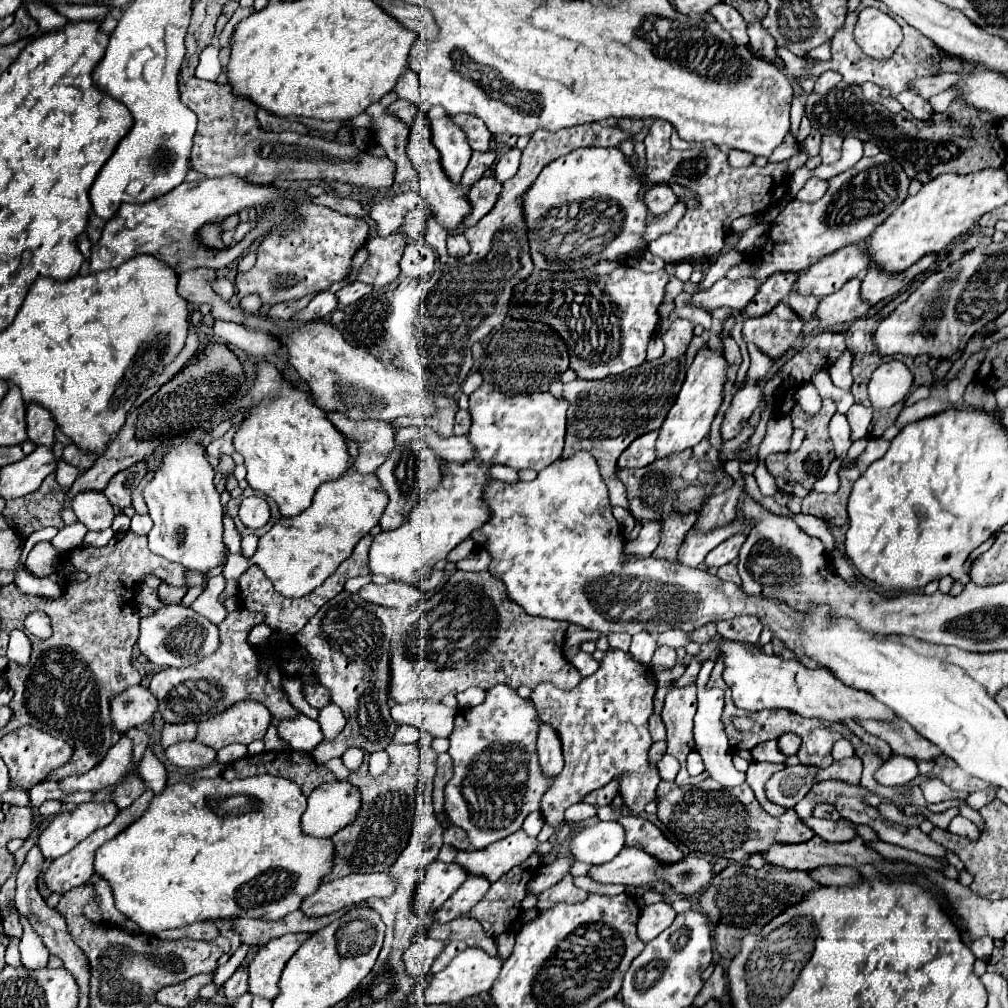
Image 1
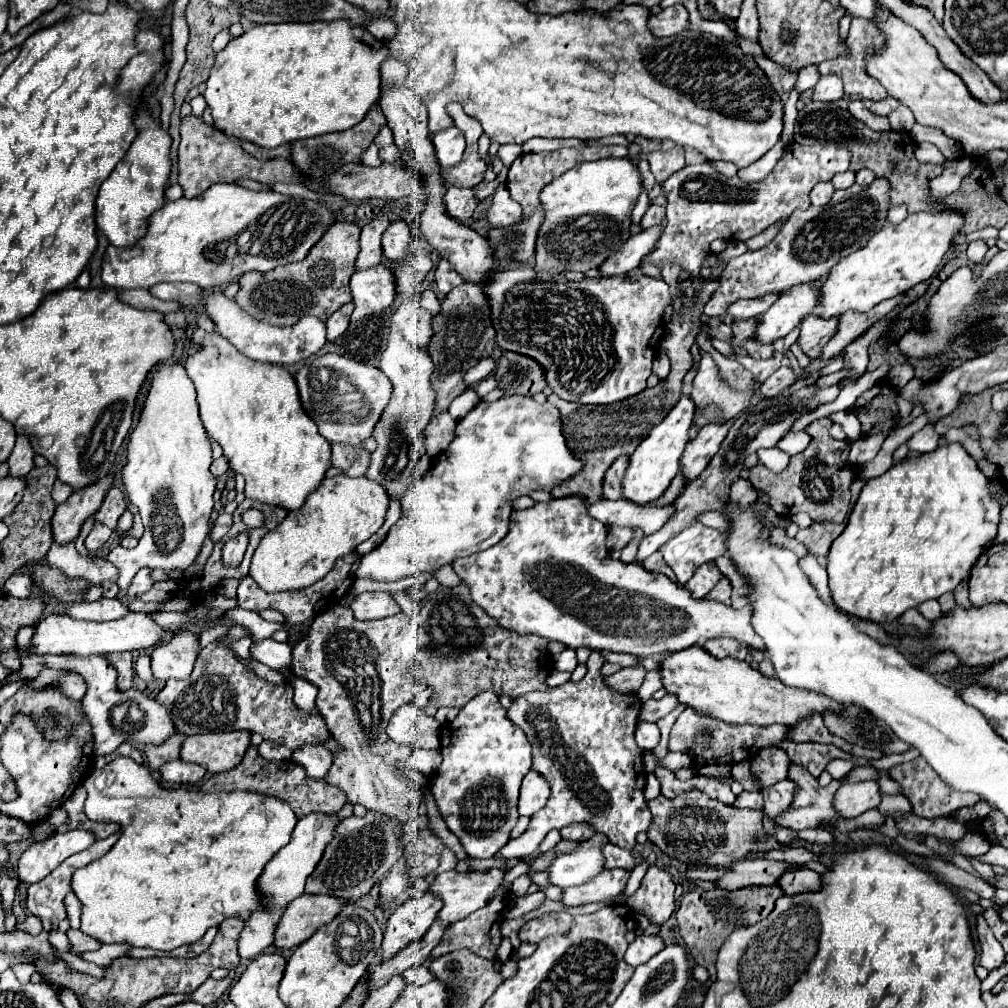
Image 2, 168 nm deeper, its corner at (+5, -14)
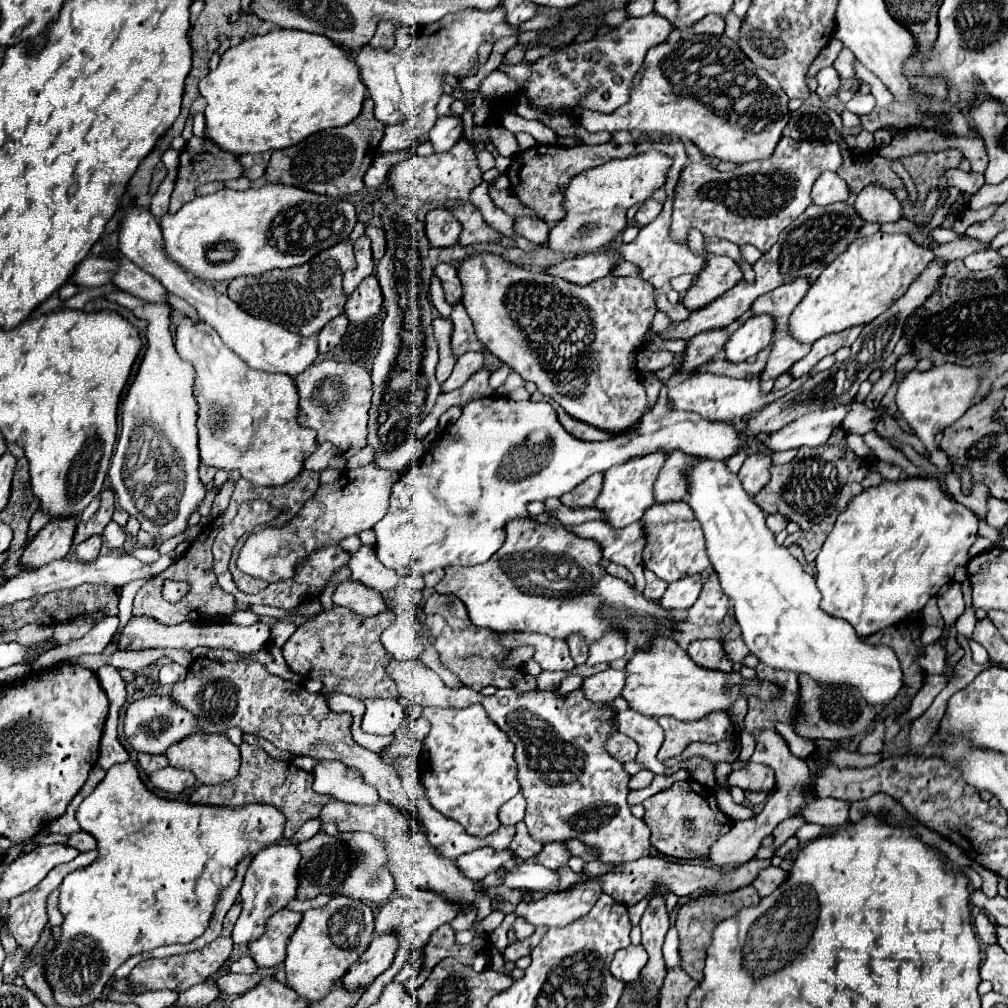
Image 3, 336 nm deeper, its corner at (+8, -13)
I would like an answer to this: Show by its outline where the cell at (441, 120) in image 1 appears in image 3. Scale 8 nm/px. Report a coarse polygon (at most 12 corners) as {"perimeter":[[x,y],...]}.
{"perimeter":[[443,115],[429,131],[435,151],[449,151],[463,135],[459,115]]}

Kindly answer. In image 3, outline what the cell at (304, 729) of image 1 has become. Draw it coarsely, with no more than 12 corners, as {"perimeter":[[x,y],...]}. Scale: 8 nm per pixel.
{"perimeter":[[319,761],[313,789],[337,801],[375,805],[375,787],[341,761]]}

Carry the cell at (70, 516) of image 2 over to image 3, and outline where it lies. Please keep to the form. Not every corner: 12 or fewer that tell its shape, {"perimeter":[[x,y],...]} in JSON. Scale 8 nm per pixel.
{"perimeter":[[75,517],[51,519],[25,547],[19,567],[65,559]]}

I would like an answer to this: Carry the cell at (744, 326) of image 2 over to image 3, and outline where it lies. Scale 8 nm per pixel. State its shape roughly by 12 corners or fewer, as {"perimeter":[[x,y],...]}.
{"perimeter":[[713,329],[689,339],[677,373],[707,365],[729,335]]}

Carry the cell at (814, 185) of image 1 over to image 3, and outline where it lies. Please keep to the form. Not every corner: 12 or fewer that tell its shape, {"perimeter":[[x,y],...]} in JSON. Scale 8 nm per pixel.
{"perimeter":[[833,171],[813,185],[815,205],[847,201],[849,187]]}

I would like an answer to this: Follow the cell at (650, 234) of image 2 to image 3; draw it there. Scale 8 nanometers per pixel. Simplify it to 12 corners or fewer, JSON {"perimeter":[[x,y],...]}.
{"perimeter":[[615,251],[555,263],[545,273],[575,285],[609,275]]}

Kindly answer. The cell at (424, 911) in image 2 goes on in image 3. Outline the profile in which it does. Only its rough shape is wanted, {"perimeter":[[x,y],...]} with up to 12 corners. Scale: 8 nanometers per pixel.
{"perimeter":[[375,935],[339,981],[367,989],[395,959],[397,937]]}

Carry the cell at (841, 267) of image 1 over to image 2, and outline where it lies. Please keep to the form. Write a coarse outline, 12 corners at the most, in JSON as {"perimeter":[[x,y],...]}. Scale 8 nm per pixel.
{"perimeter":[[820,286],[786,290],[754,334],[764,344],[784,338],[814,314]]}

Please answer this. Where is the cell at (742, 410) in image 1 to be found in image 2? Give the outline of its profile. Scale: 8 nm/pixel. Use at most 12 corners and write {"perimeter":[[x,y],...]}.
{"perimeter":[[730,424],[704,426],[682,454],[682,472],[694,480],[722,446]]}

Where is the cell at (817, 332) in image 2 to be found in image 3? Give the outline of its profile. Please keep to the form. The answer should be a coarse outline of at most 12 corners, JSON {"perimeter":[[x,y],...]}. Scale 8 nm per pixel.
{"perimeter":[[789,335],[771,343],[759,373],[763,393],[811,351]]}

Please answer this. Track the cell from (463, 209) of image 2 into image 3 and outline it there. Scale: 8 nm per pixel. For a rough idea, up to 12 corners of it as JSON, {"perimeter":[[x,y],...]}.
{"perimeter":[[431,209],[425,217],[431,247],[455,245],[461,225],[449,211]]}

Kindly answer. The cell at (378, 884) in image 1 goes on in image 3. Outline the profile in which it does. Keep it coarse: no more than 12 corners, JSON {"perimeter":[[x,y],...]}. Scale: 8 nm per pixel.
{"perimeter":[[281,909],[247,945],[257,967],[283,963],[301,913]]}

